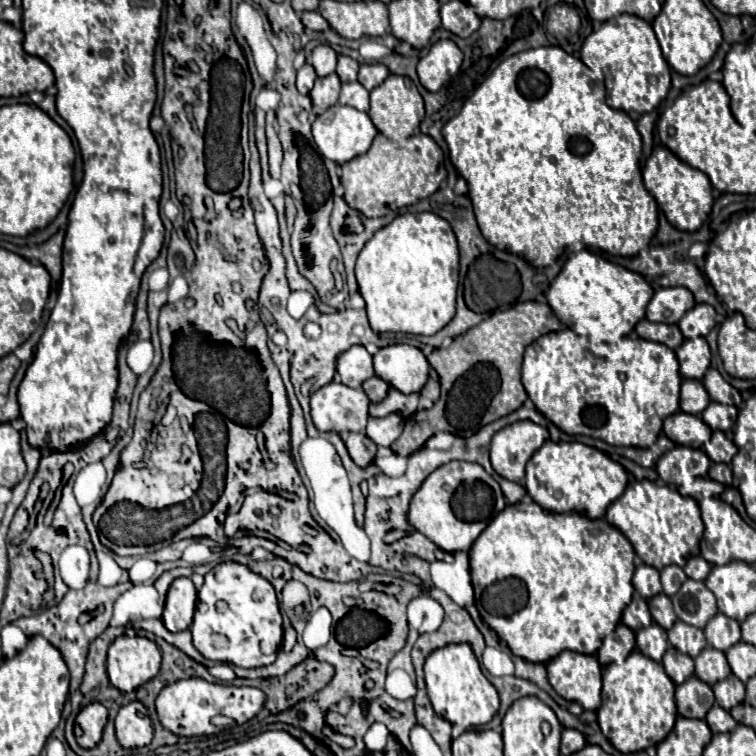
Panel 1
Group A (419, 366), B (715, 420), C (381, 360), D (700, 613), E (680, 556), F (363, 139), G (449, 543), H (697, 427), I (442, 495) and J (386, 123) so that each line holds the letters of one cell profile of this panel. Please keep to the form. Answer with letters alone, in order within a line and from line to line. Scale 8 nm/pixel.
A C
B
D
E
F
G I
H
J

